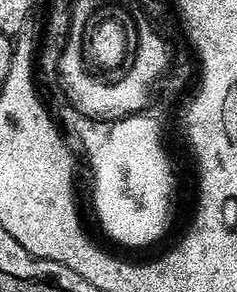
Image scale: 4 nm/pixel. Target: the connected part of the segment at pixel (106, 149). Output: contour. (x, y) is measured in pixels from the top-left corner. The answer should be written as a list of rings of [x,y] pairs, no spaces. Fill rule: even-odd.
[[[70,105],[61,106],[56,116],[65,137],[77,138],[90,155],[94,210],[105,234],[130,248],[144,248],[158,241],[170,220],[166,207],[172,198],[176,171],[170,154],[164,150],[161,123],[153,122],[148,114],[131,115],[111,122],[92,120]]]

